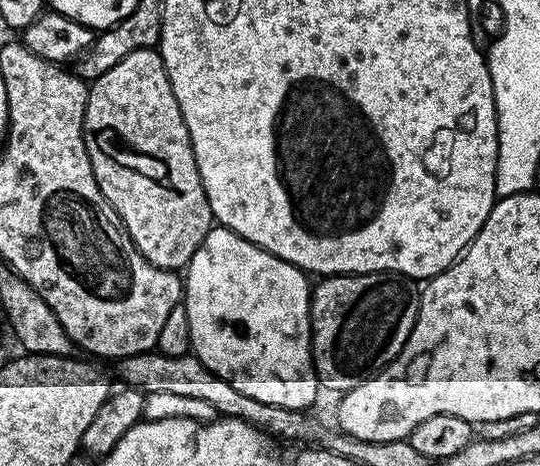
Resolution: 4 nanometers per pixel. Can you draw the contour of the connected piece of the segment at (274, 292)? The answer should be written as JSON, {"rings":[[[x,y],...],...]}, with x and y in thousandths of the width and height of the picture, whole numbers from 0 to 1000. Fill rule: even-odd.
{"rings":[[[396,485],[394,494],[383,500],[383,509],[376,509],[369,534],[361,534],[361,543],[346,567],[346,579],[339,590],[339,657],[354,689],[356,760],[372,770],[376,783],[383,783],[383,792],[391,792],[391,800],[413,809],[413,818],[435,826],[435,835],[443,835],[443,843],[457,843],[457,852],[472,852],[472,861],[487,861],[487,869],[517,869],[524,878],[570,884],[572,871],[587,856],[591,824],[587,796],[580,788],[580,721],[572,706],[576,607],[565,599],[570,599],[567,584],[544,564],[533,564],[517,554],[515,547],[489,539],[480,526],[443,509],[431,496],[420,494],[419,487]]]}

